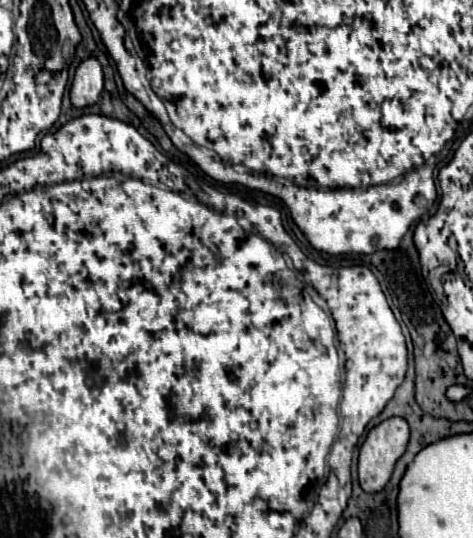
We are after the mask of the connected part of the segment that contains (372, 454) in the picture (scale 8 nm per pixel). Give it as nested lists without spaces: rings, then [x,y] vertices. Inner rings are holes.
[[[391,417],[375,425],[359,449],[359,483],[367,493],[381,491],[409,441],[409,425],[403,417]]]

